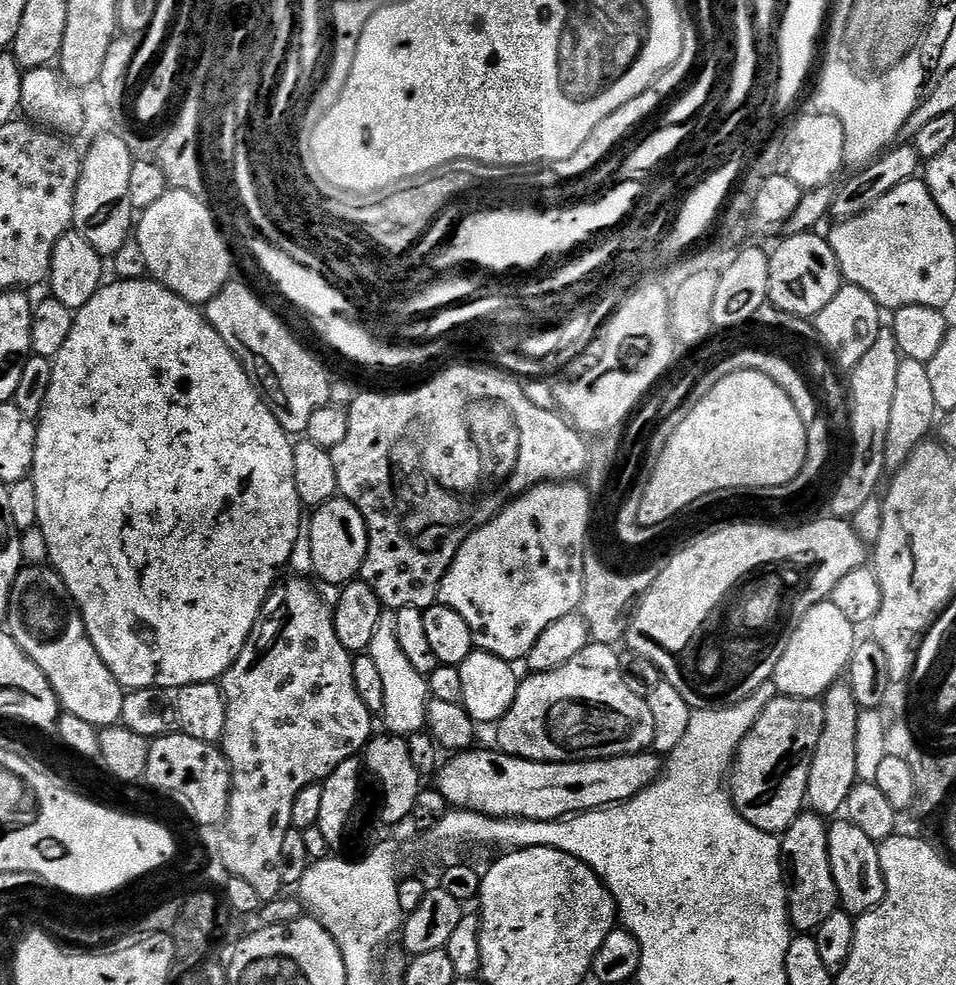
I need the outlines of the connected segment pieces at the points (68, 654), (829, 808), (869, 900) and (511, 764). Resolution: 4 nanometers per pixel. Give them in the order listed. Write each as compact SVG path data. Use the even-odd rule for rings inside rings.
M29 564L20 569L18 578L14 578L12 593L8 599L10 610L6 621L6 631L12 635L14 642L46 674L54 694L60 699L60 707L64 712L74 714L74 718L82 718L82 722L90 722L97 730L109 728L120 723L122 718L122 702L124 701L125 689L110 674L106 662L94 650L94 642L84 625L84 619L80 609L68 594L66 582L56 572L56 569L44 564Z
M837 682L828 687L822 697L824 706L824 725L822 738L814 750L808 779L807 807L823 818L836 818L844 812L846 798L858 783L857 774L857 733L858 716L861 712L856 704L852 688L846 682Z
M846 818L837 819L833 824L828 828L828 846L839 907L853 918L864 916L879 906L884 897L884 875L877 841L866 838L866 834Z
M496 750L476 751L458 752L445 759L434 777L434 787L453 809L510 820L562 820L595 808L609 808L649 788L662 771L661 757L652 750L601 760L567 760L564 764L523 760Z

